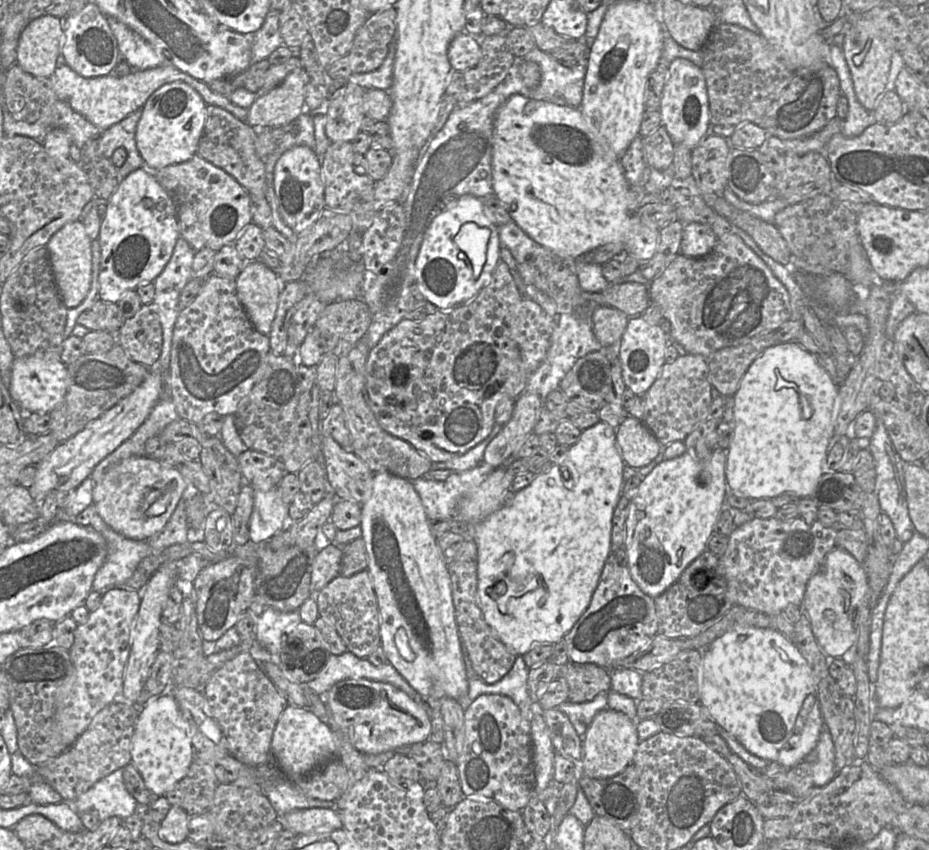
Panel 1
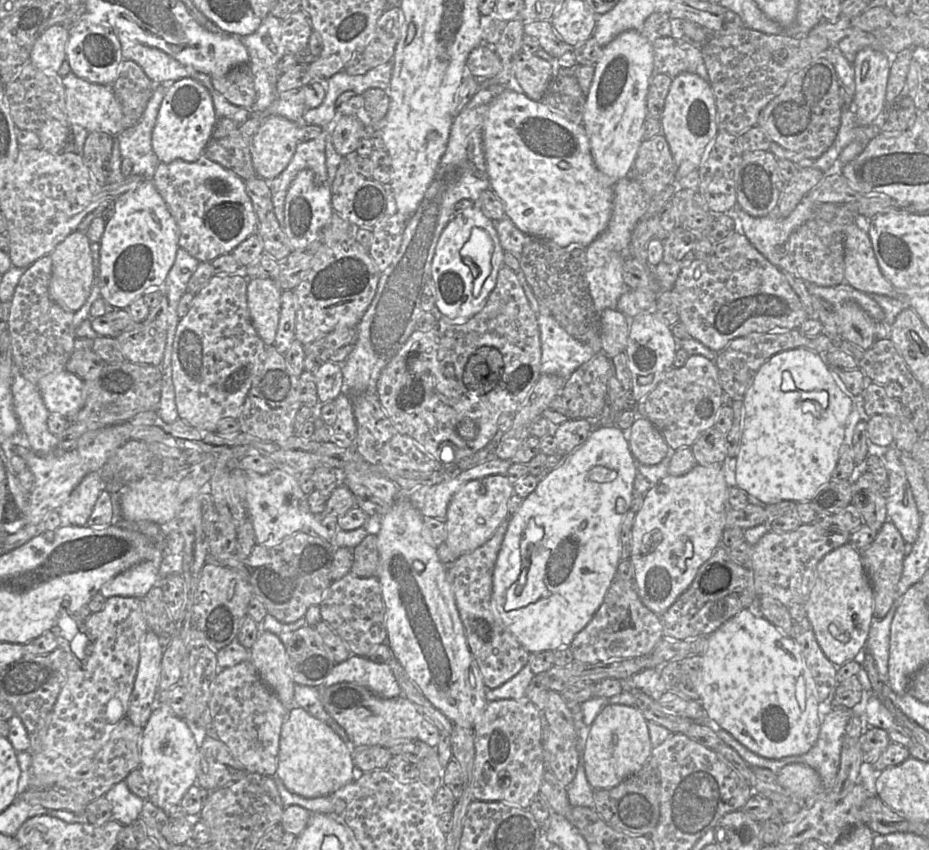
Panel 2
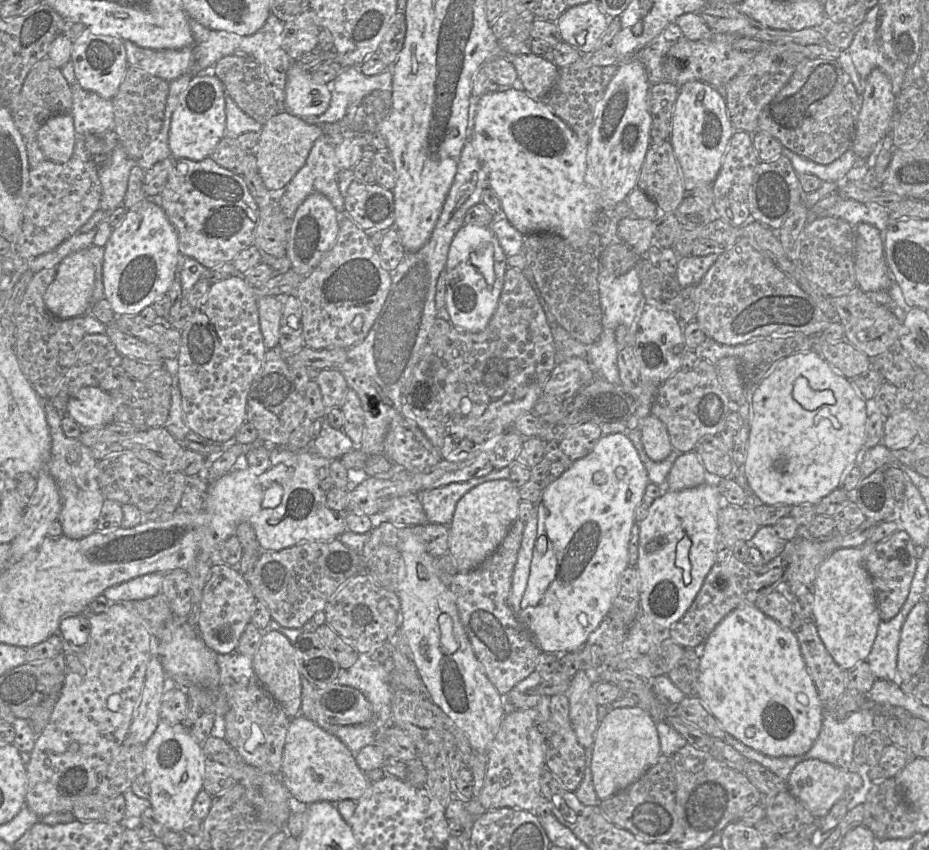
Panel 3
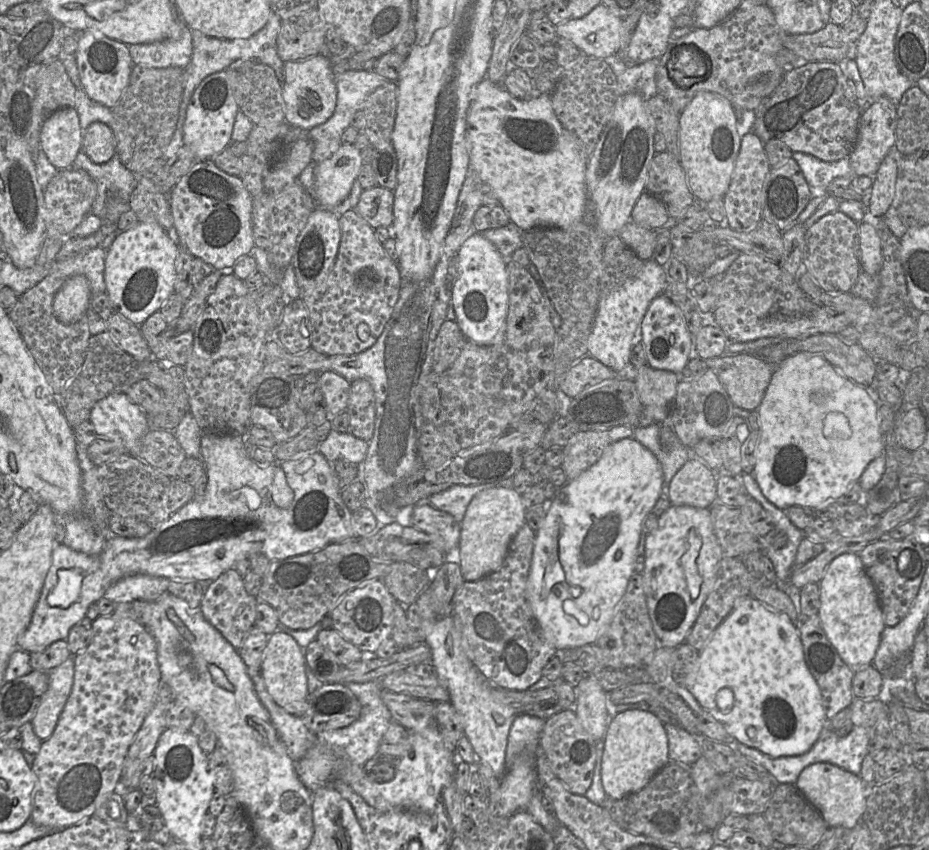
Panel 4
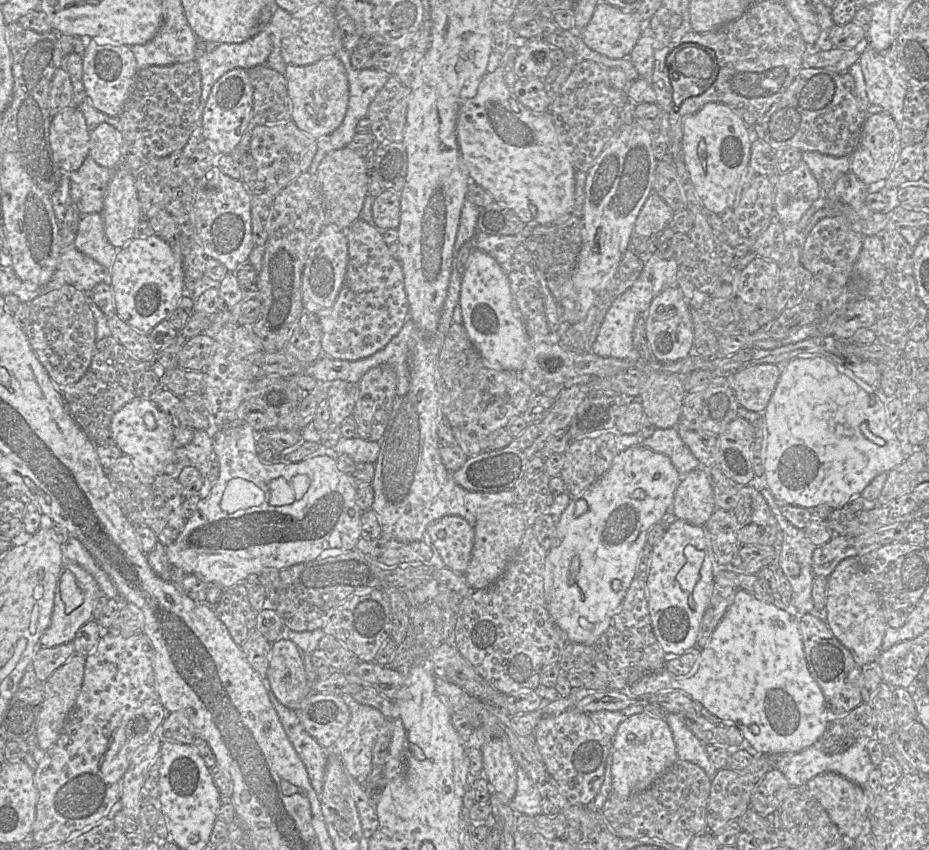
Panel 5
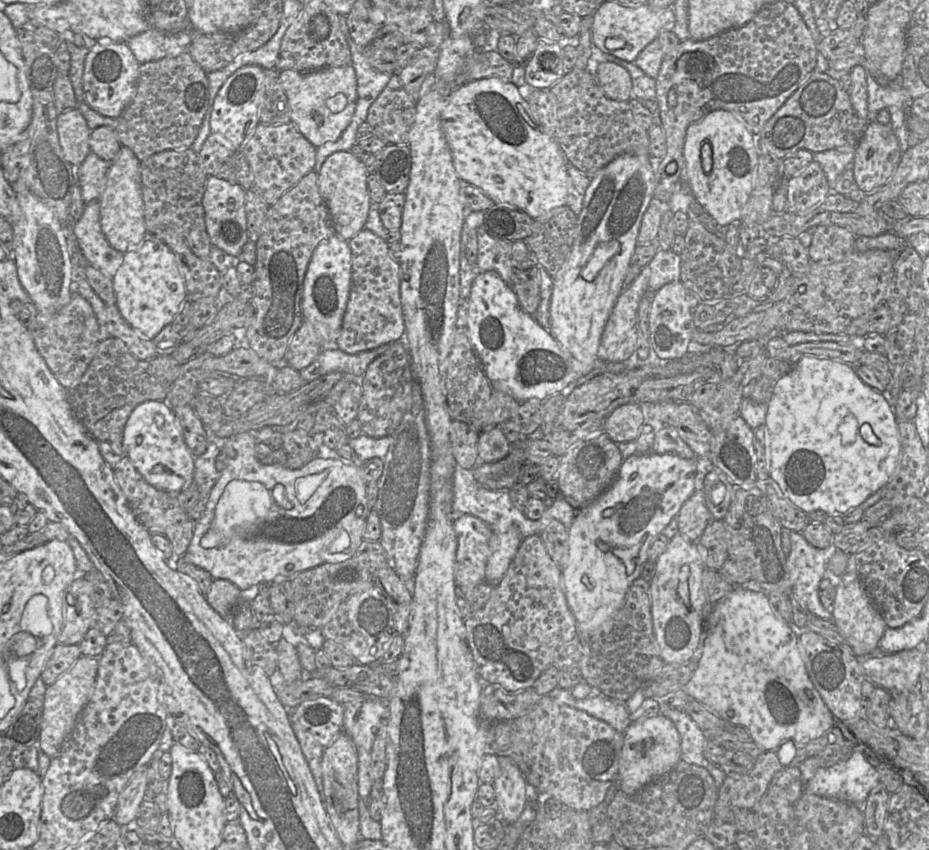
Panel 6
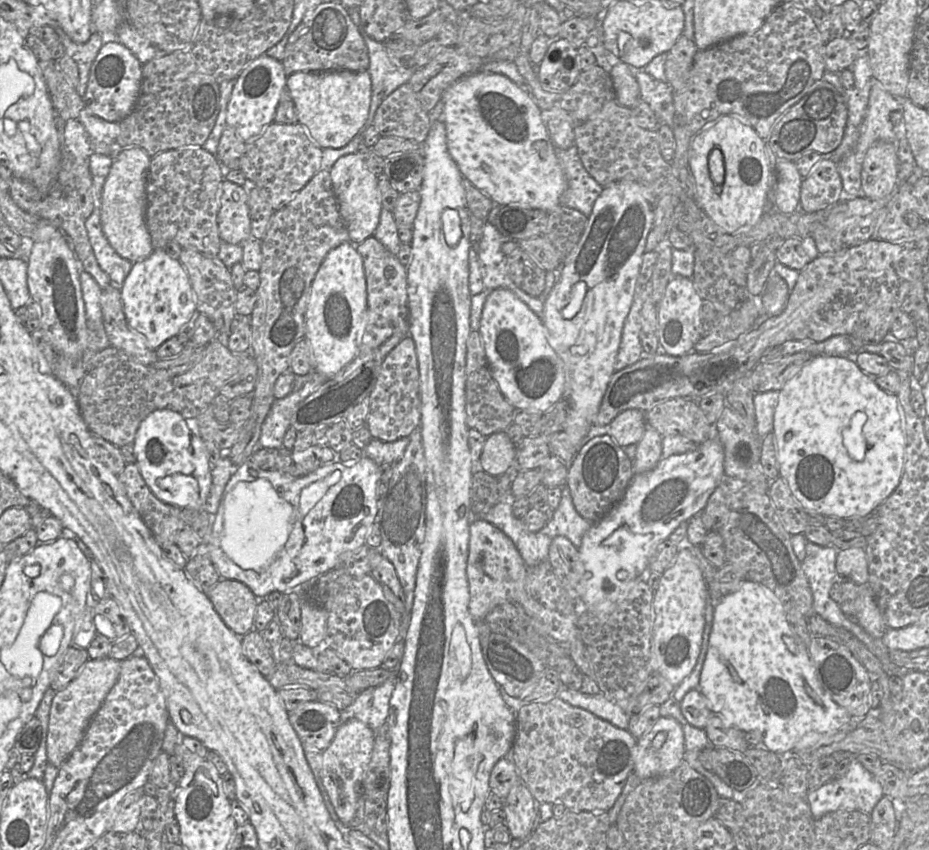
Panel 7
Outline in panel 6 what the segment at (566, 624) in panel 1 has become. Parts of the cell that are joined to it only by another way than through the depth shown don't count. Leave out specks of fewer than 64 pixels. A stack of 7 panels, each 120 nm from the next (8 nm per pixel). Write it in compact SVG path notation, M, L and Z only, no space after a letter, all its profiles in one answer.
M654 452L636 453L623 460L618 473L610 486L595 500L578 510L568 530L567 565L562 568L562 581L568 606L575 618L578 631L593 631L611 619L624 602L626 593L632 583L640 577L642 567L648 560L648 550L654 538L663 532L669 522L678 515L683 503L696 490L698 459L684 459L674 454L656 454Z

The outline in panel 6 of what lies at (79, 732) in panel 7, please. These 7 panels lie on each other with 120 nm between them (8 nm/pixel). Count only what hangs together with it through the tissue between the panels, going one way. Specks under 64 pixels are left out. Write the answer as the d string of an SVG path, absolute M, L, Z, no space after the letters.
M80 656L73 666L50 686L47 686L41 714L40 750L47 756L56 756L71 734L76 721L93 691L98 672L98 658Z

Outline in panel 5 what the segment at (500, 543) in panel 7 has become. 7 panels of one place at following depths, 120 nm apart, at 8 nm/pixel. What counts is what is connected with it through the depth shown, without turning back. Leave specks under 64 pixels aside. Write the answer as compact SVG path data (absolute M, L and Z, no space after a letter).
M447 515L432 522L426 539L441 556L445 566L465 573L473 551L474 526L460 516Z

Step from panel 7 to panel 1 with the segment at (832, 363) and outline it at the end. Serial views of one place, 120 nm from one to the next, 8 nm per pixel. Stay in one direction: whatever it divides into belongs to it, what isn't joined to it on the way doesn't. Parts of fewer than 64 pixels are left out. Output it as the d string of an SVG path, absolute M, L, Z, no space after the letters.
M796 341L781 342L763 351L750 365L734 394L735 430L726 451L725 477L733 493L749 499L773 499L782 494L814 498L831 439L835 435L838 384Z

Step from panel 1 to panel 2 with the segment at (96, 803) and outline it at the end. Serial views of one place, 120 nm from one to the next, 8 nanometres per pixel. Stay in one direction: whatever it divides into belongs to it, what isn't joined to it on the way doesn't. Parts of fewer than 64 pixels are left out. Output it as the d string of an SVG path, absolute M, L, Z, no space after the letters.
M125 780L114 785L105 795L112 805L112 820L123 826L139 818L145 800L132 793Z

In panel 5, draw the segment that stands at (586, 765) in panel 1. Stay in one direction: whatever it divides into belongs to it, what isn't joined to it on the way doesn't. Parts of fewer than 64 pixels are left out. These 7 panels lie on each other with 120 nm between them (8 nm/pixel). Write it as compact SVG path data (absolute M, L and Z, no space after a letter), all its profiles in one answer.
M647 713L628 716L611 741L613 792L628 798L649 788L676 760L676 746L667 722Z

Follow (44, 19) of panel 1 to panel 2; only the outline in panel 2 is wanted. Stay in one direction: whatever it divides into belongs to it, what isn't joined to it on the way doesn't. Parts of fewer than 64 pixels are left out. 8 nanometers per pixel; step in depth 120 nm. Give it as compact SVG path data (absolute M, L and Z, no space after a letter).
M56 24L46 29L36 40L30 55L30 62L45 72L58 72L66 60L68 29Z

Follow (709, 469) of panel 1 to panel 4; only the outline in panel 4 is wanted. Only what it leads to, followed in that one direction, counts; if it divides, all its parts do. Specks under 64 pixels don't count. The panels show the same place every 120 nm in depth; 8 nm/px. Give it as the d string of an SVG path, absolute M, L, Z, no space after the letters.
M671 505L658 517L657 527L645 538L645 566L642 572L647 608L661 646L677 648L697 620L718 574L723 553L714 532L710 508Z

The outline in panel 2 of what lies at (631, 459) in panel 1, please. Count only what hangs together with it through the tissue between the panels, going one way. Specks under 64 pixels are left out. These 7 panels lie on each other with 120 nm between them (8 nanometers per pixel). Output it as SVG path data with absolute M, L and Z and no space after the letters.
M637 417L629 430L629 448L637 463L656 465L669 453L663 435L647 418Z

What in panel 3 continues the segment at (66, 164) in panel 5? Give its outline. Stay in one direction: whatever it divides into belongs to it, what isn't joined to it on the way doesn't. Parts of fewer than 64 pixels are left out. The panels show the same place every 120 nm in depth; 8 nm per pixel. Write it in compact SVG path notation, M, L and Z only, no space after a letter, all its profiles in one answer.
M70 113L49 117L43 122L36 135L46 159L55 163L64 163L73 157L76 138L74 121Z

